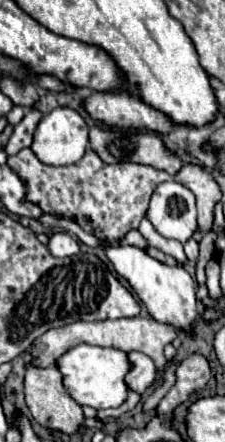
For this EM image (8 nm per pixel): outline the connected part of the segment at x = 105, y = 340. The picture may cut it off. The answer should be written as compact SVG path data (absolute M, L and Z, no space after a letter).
M143 317L115 319L115 321L93 321L93 323L77 321L71 325L63 325L59 329L49 329L41 337L37 337L31 345L31 363L37 367L51 367L67 349L71 349L79 343L89 343L89 345L113 347L113 349L119 349L125 353L131 353L131 351L147 353L155 361L155 365L162 369L165 366L165 361L167 361L163 347L167 343L171 343L175 337L177 337L177 331L171 325L163 325L163 323L157 323L153 319L143 319Z

